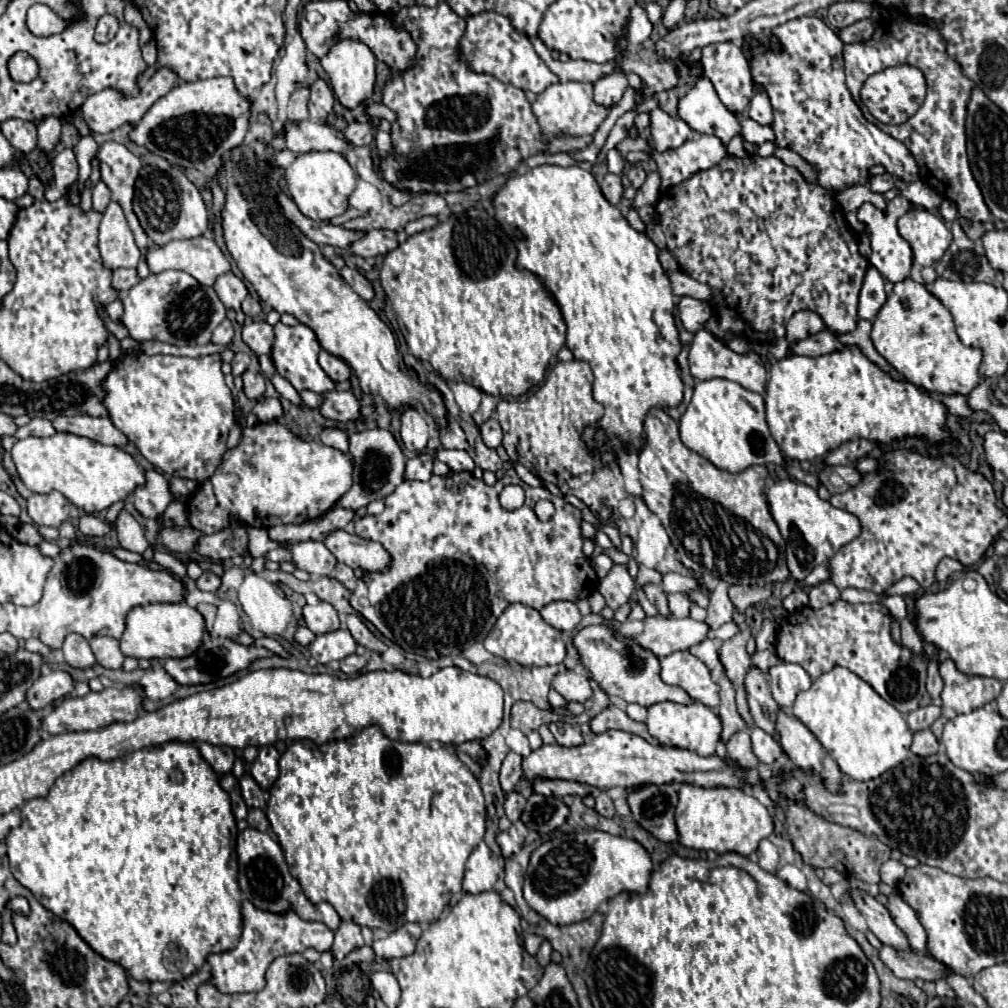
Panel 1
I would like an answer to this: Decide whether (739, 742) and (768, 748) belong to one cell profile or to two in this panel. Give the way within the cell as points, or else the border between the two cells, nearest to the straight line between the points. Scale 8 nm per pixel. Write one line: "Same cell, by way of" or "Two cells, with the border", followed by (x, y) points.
Two cells, with the border (750, 729), (752, 751), (754, 752), (754, 755), (756, 755), (756, 757), (760, 760), (761, 764)

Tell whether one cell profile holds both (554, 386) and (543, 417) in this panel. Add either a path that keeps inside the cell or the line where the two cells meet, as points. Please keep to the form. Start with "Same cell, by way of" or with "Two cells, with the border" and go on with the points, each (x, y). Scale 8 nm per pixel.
Same cell, by way of (550, 402)

